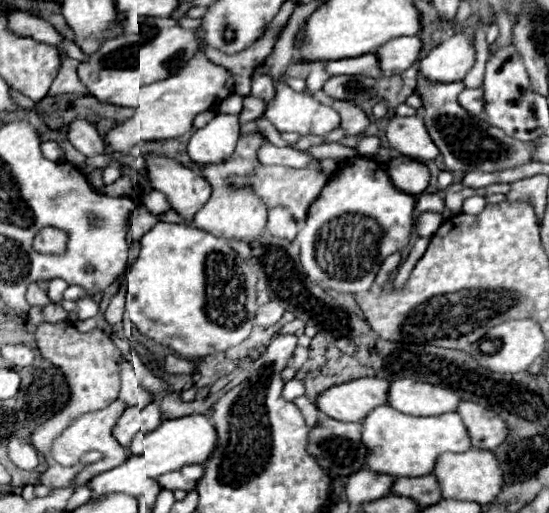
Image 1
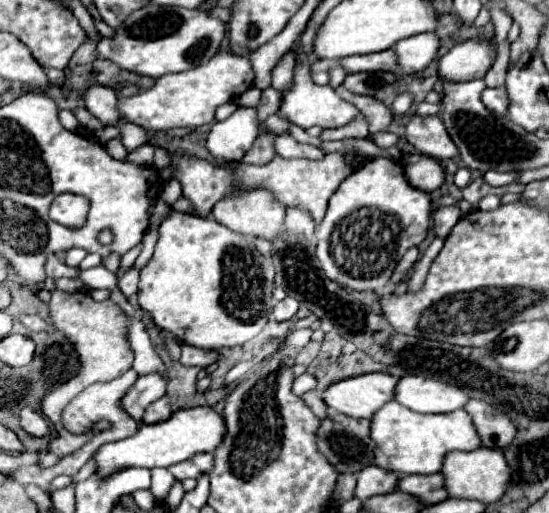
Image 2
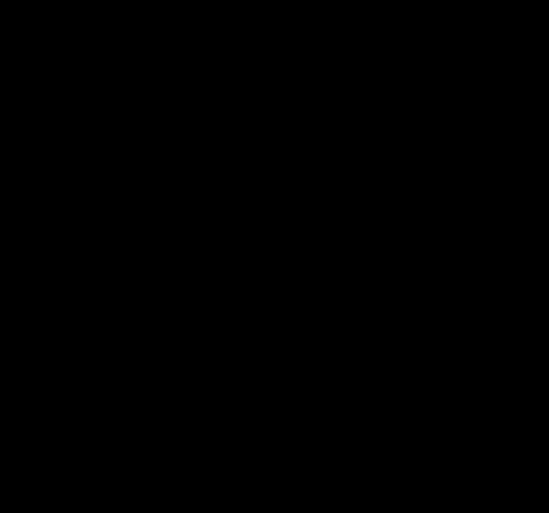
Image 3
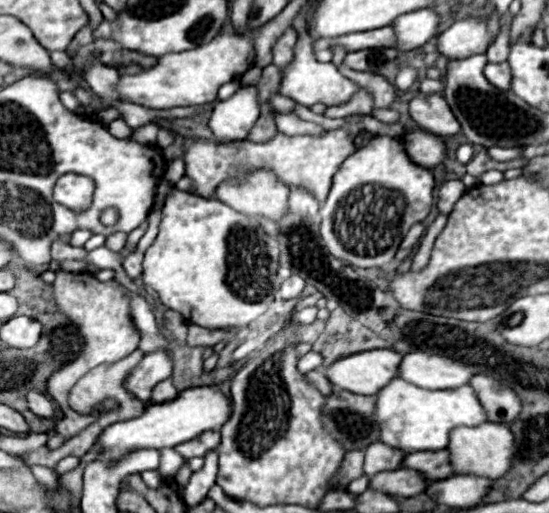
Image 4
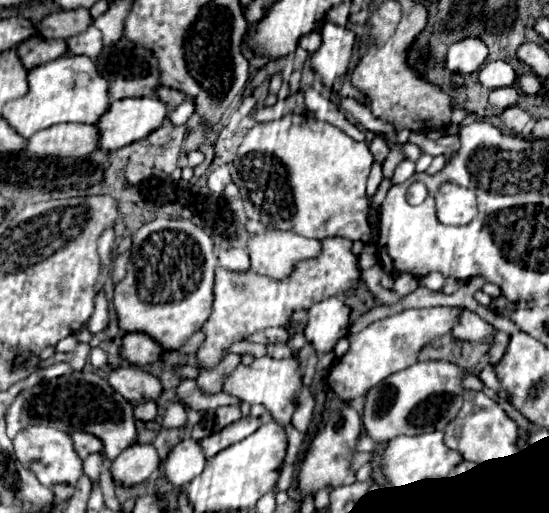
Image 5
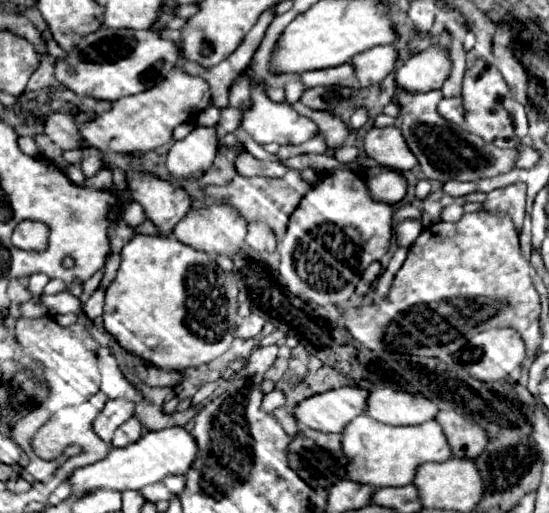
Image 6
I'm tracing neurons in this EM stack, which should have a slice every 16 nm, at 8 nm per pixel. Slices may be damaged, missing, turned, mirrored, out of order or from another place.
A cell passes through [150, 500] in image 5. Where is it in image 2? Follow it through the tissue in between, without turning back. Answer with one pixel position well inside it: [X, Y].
[468, 5]

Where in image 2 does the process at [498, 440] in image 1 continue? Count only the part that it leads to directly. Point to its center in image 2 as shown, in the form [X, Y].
[497, 430]

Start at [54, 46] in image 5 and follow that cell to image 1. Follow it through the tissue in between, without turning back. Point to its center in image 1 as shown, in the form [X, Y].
[426, 491]

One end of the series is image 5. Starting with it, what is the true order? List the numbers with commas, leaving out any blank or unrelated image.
5, 4, 2, 6, 1

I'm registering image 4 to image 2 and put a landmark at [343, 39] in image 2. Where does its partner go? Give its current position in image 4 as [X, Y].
[344, 16]

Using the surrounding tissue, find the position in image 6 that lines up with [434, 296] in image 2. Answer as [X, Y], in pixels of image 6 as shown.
[399, 309]

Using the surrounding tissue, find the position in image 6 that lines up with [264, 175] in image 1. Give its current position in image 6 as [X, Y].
[243, 186]

